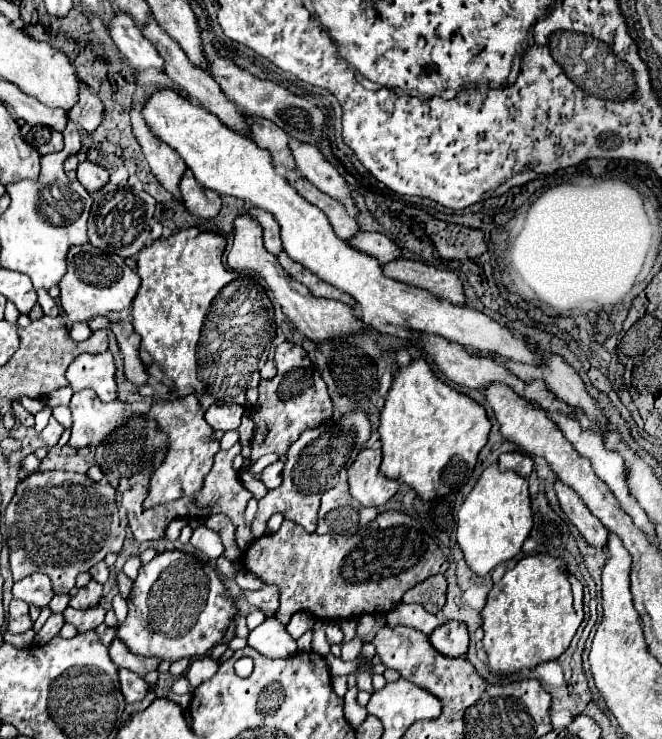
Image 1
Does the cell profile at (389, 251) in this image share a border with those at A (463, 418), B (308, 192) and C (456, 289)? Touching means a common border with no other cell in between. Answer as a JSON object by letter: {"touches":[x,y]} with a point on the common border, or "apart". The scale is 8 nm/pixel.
{"A":"apart","B":{"touches":[351,235]},"C":{"touches":[392,261]}}

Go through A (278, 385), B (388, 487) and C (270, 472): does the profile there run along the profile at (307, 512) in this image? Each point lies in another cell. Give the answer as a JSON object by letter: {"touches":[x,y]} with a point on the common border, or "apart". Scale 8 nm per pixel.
{"A":{"touches":[306,430]},"B":{"touches":[354,458]},"C":{"touches":[281,476]}}

